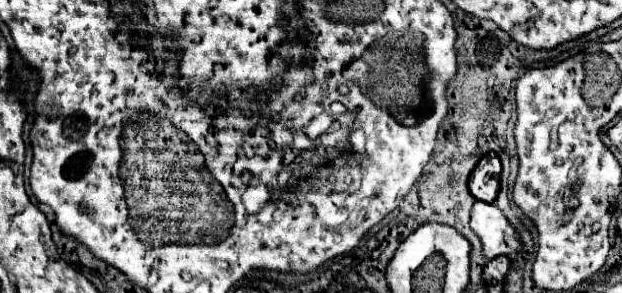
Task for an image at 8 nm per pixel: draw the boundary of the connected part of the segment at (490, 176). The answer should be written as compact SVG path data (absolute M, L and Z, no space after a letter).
M494 152L484 154L478 166L474 168L474 172L470 174L468 186L472 196L482 202L494 202L500 192L500 172L502 172L502 164L498 154Z

